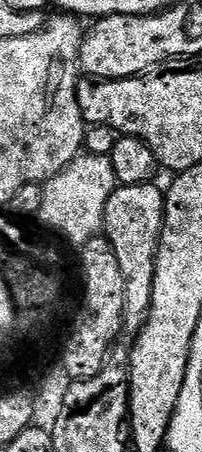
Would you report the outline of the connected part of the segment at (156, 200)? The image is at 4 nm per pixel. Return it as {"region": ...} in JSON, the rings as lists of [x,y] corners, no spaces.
{"region":[[[125,184],[116,187],[105,206],[103,226],[107,241],[121,262],[121,274],[125,274],[125,318],[126,331],[138,334],[147,321],[153,298],[153,278],[155,274],[155,255],[159,253],[159,236],[163,233],[163,201],[165,192],[162,187],[150,184]]]}

